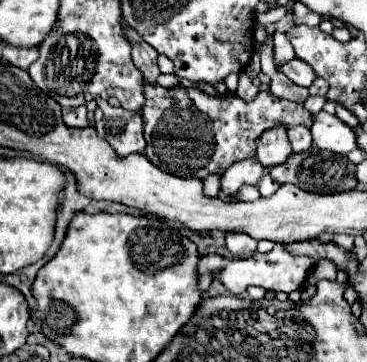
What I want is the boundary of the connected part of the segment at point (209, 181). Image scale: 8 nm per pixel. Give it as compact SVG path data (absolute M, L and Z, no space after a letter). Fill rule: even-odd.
M208 175L204 181L202 181L202 185L204 185L204 195L206 197L220 197L218 195L218 189L220 189L220 175Z

